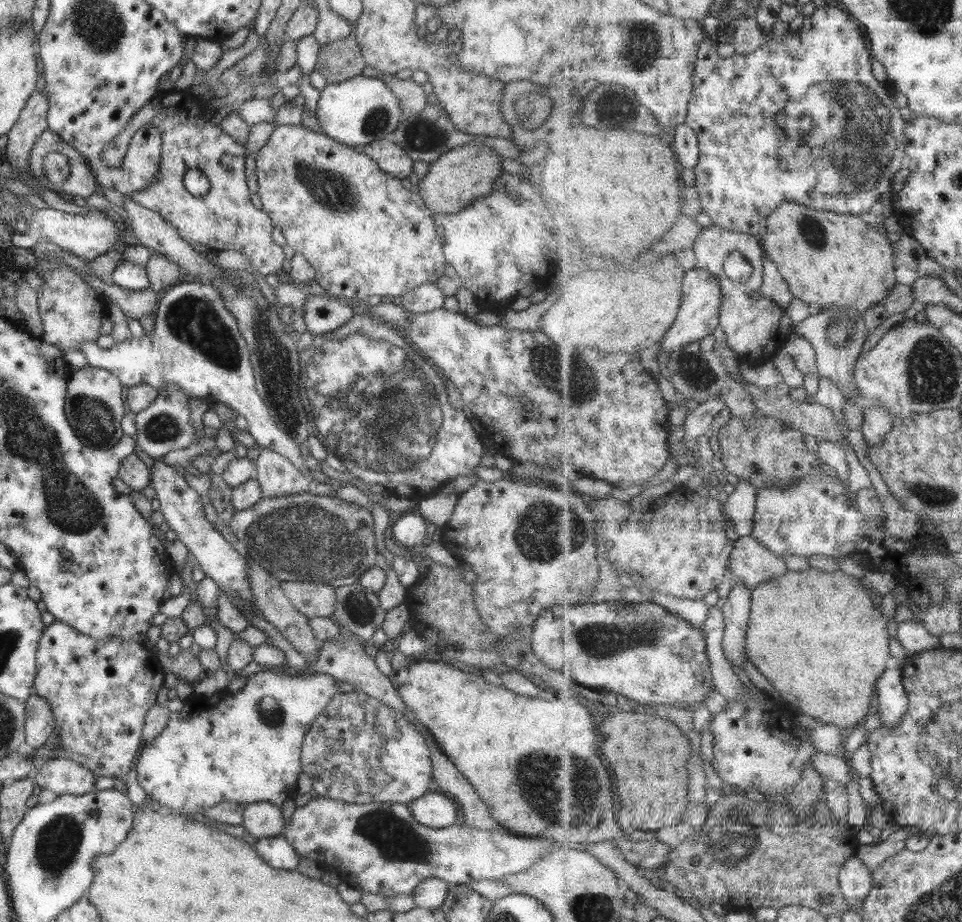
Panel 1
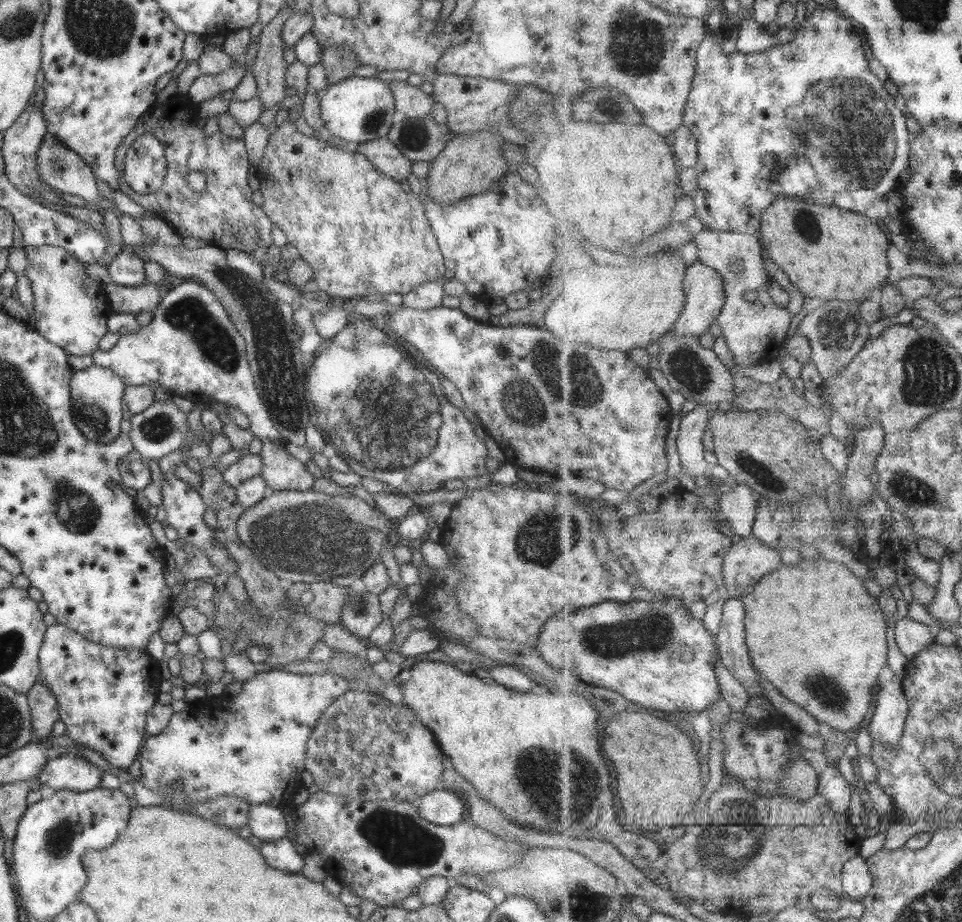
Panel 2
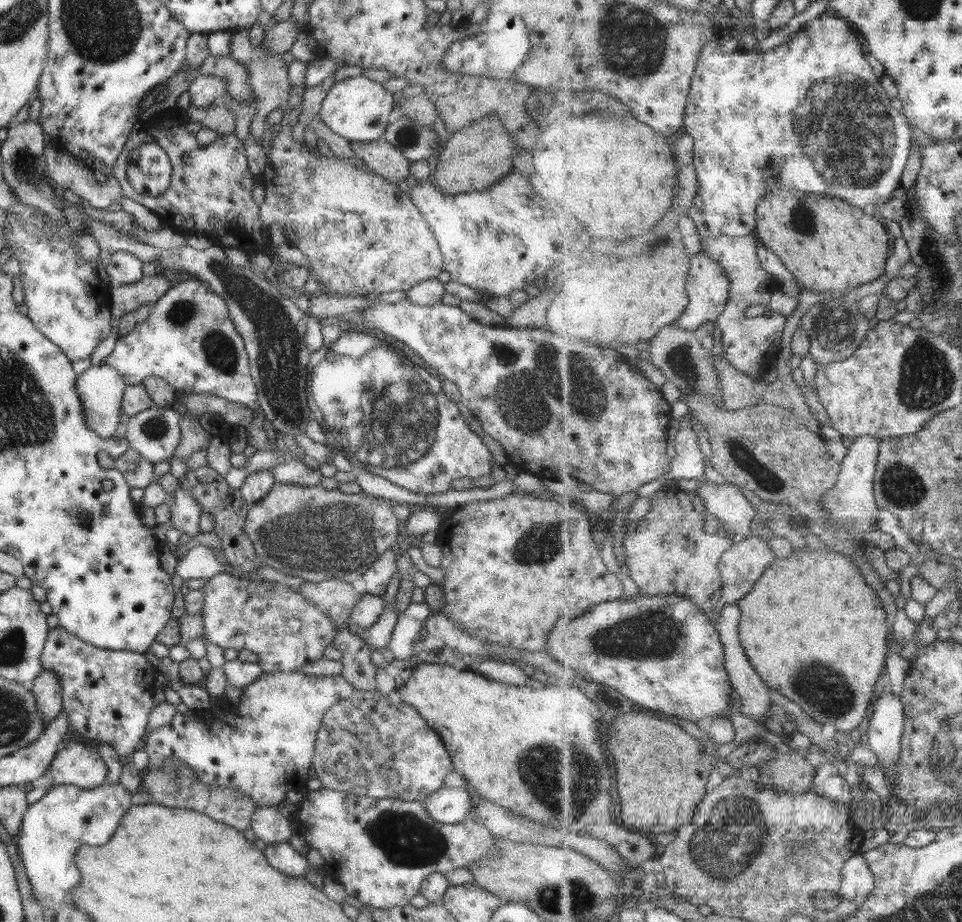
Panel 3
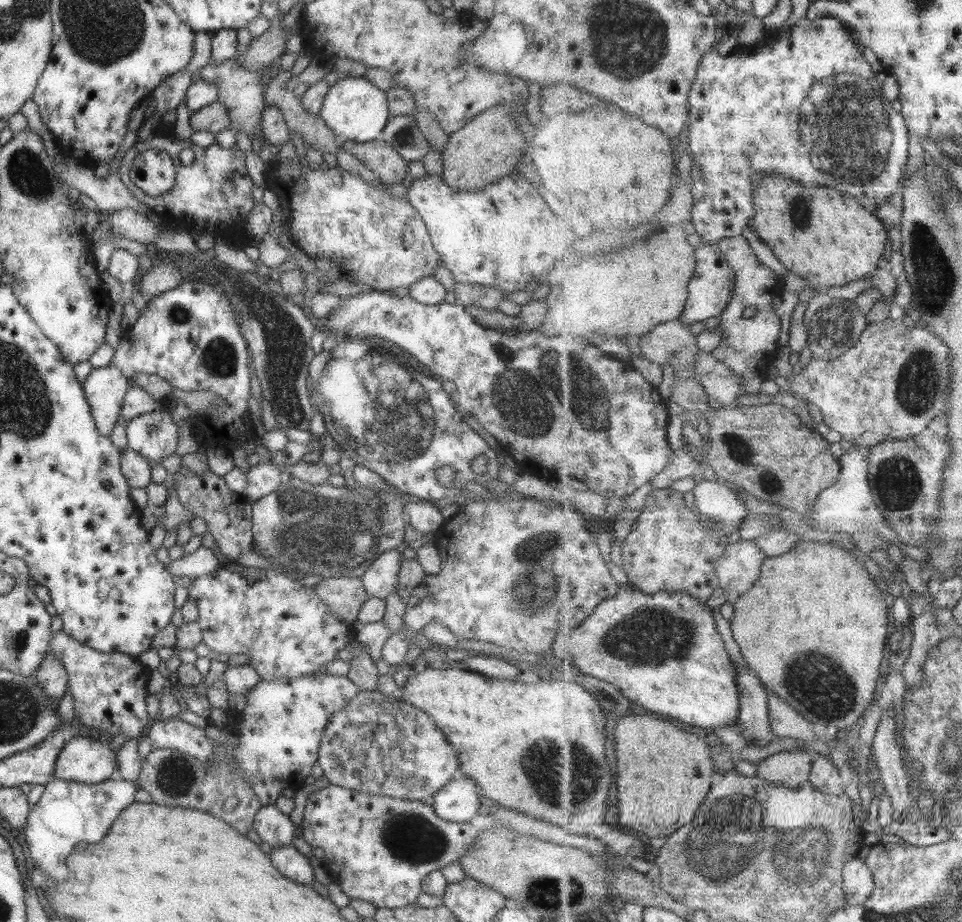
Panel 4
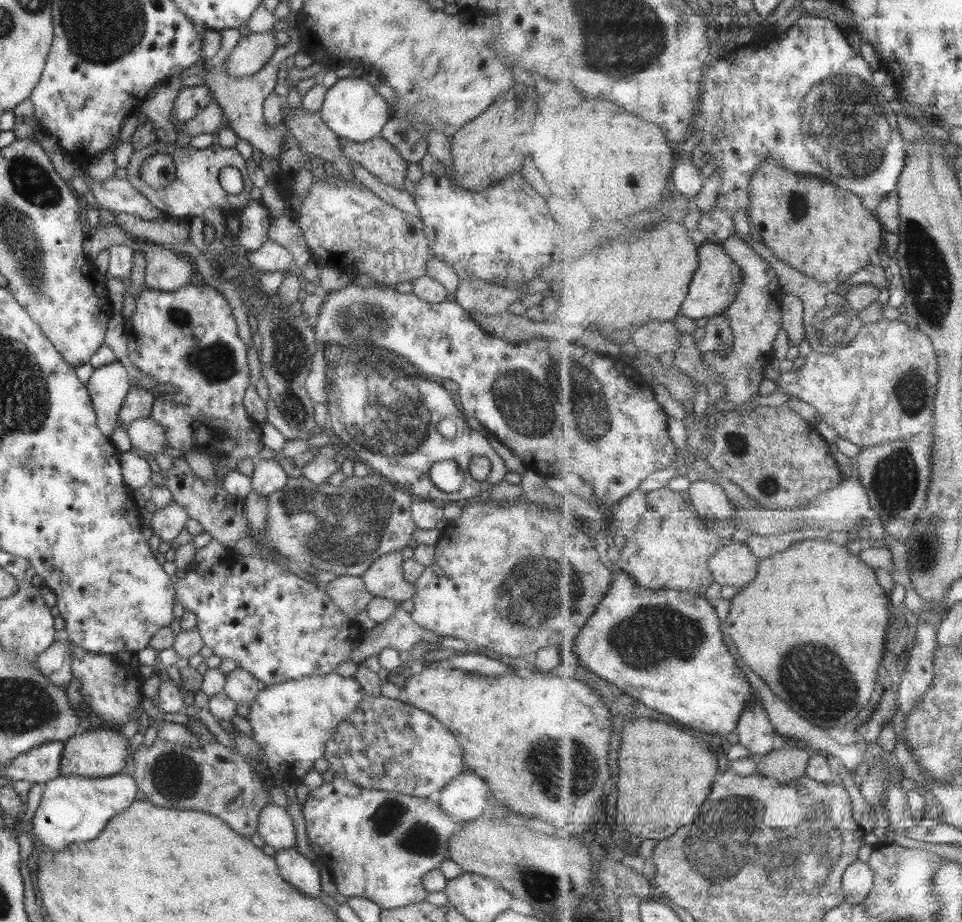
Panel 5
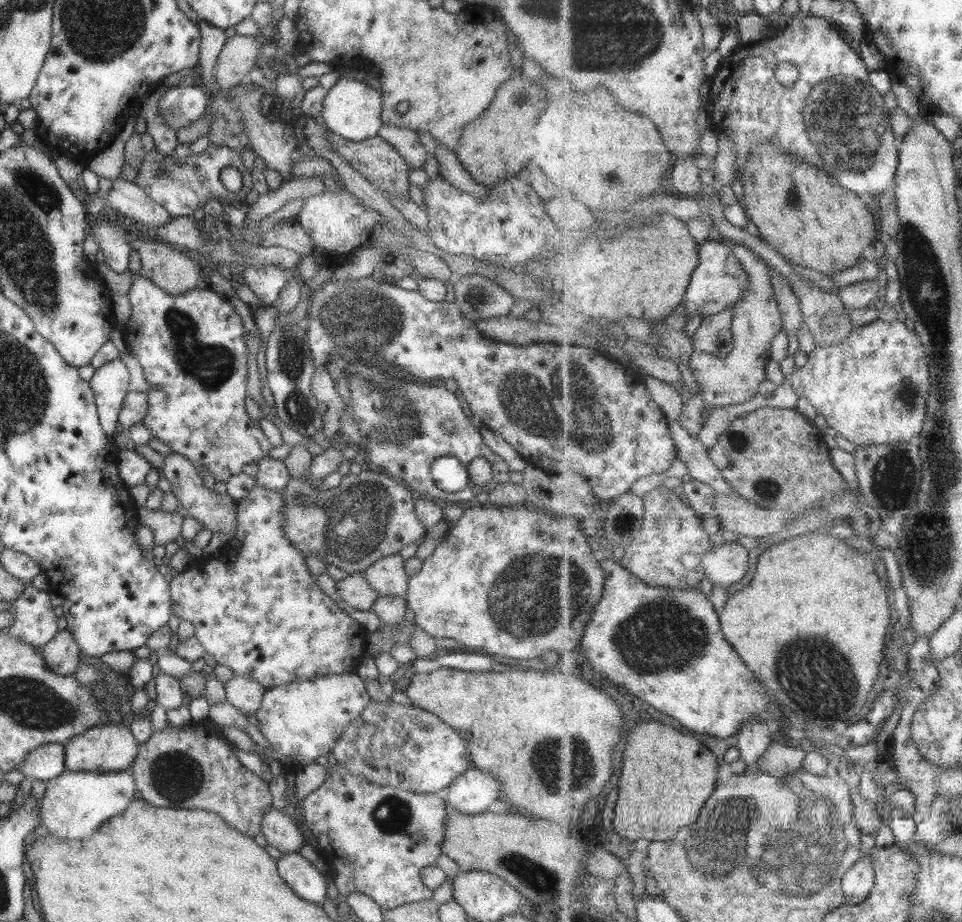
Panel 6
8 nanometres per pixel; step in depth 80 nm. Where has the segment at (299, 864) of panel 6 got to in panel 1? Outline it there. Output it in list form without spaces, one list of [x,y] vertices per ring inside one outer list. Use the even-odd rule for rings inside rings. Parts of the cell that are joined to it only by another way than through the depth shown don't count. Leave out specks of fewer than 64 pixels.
[[[282,836],[256,839],[253,848],[271,868],[275,869],[291,871],[301,859]]]

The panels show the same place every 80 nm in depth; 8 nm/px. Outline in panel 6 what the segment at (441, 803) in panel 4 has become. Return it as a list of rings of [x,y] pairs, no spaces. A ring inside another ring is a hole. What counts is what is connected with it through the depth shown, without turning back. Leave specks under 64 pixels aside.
[[[469,766],[463,774],[453,779],[447,787],[446,799],[442,800],[447,809],[476,815],[485,812],[488,806],[499,799],[502,790],[499,784],[492,774]]]

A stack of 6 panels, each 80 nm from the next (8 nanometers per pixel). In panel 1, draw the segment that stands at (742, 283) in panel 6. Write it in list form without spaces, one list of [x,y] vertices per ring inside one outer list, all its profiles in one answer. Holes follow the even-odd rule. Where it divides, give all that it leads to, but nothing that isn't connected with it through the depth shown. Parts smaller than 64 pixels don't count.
[[[698,267],[688,270],[684,276],[682,292],[684,295],[678,318],[662,340],[663,351],[675,352],[686,347],[686,344],[701,341],[702,338],[713,334],[713,330],[720,325],[720,311],[724,296],[715,273]]]

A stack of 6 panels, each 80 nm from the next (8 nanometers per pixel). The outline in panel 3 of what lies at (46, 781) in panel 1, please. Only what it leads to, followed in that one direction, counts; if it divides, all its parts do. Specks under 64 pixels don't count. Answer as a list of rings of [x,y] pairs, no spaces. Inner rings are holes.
[[[69,741],[56,752],[44,776],[51,780],[51,786],[70,784],[88,789],[102,785],[107,780],[106,774],[106,765],[96,748],[93,750],[77,741]]]

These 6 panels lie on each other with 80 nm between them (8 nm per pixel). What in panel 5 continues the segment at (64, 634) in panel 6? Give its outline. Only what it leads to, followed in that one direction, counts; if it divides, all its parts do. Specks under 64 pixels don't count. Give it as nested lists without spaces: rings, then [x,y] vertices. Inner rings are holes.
[[[55,639],[35,657],[34,664],[47,680],[65,687],[72,678],[71,659],[70,641]]]

